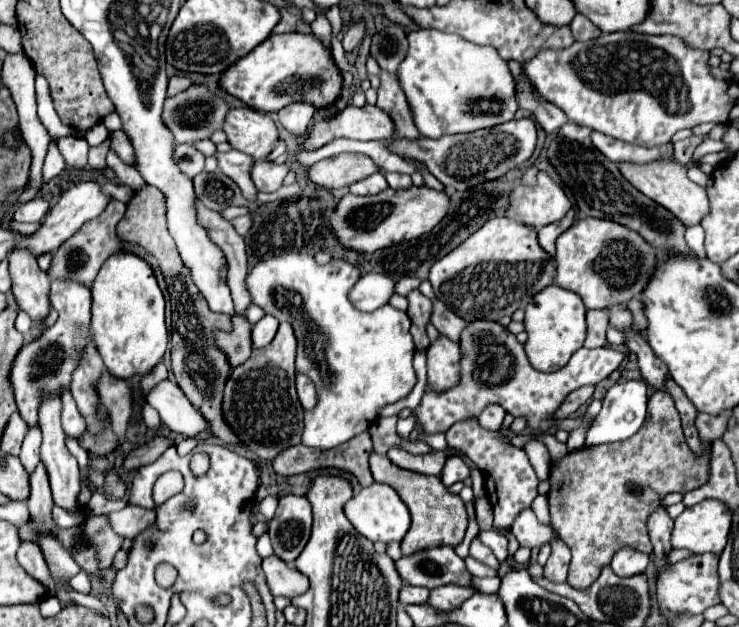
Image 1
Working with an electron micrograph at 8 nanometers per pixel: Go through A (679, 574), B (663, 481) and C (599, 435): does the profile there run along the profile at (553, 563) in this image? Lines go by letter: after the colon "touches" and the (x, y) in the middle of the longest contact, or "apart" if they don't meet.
A: apart
B: touches (570, 555)
C: apart

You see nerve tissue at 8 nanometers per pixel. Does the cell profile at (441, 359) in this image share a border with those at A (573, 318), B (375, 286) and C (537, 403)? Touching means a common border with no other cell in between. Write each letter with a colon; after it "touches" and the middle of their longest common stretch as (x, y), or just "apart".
A: apart
B: apart
C: touches (460, 374)

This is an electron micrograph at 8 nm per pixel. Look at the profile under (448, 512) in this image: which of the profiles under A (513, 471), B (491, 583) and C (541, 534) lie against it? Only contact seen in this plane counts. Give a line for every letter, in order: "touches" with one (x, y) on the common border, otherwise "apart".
A: apart
B: apart
C: apart

